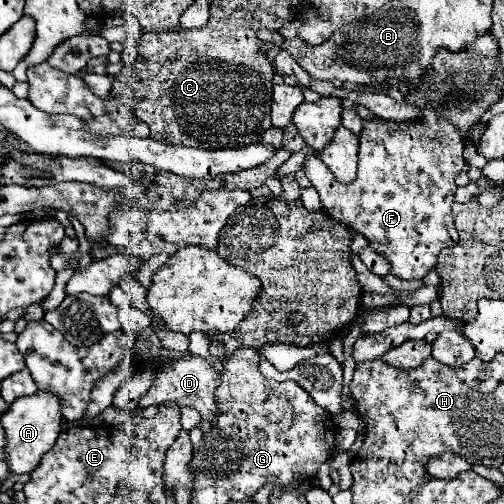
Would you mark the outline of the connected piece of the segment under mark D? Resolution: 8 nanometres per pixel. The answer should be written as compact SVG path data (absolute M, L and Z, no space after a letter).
M184 354L176 360L168 360L154 372L152 386L140 398L138 408L148 408L152 404L164 404L164 402L176 402L178 406L196 408L204 420L212 422L214 416L218 416L216 404L214 404L214 390L218 388L218 380L220 380L220 374L204 358L194 354Z

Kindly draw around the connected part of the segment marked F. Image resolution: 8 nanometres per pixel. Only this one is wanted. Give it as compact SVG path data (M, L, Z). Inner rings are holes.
M486 34L474 42L470 52L438 52L438 56L434 56L434 74L428 74L432 84L412 88L408 94L408 102L422 108L422 118L418 118L416 124L406 126L400 122L386 122L382 118L364 120L358 150L358 174L354 182L338 184L320 158L306 160L306 176L320 194L320 202L328 214L364 234L364 238L370 242L370 248L390 262L390 274L402 280L422 280L436 266L438 254L444 248L458 244L458 232L452 220L452 202L456 192L454 178L464 168L462 148L466 130L476 124L478 118L496 102L494 92L486 92L492 88L490 72L498 68L496 46L498 44L492 34Z

